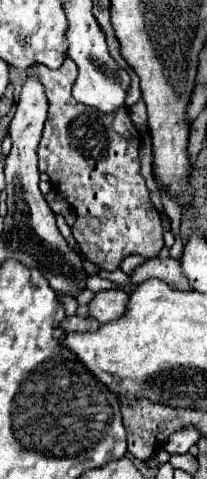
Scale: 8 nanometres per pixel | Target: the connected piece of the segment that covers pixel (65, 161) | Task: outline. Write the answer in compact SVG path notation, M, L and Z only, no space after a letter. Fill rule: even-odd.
M67 59L59 69L37 67L45 85L49 113L37 149L39 171L45 171L55 189L75 209L77 221L71 227L85 257L105 271L115 271L129 255L153 259L165 247L161 219L151 205L145 179L139 173L139 131L127 107L103 113L77 103L71 95L77 79L77 65Z

